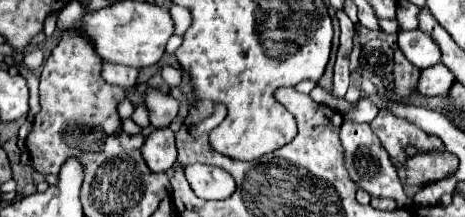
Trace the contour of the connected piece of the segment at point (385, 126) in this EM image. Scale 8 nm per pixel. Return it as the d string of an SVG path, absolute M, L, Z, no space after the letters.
M381 109L377 119L371 123L373 133L381 139L383 147L387 149L391 161L395 167L401 167L407 161L407 147L415 149L429 149L429 147L443 147L443 141L439 137L405 137L409 131L409 123L391 115L389 111Z

